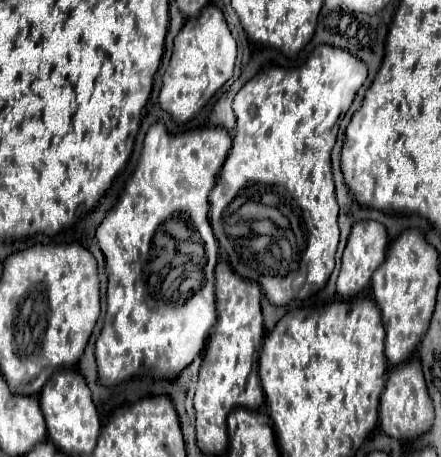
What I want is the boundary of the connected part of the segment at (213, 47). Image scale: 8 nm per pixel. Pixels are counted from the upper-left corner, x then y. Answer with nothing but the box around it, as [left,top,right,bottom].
[158,5,236,123]

